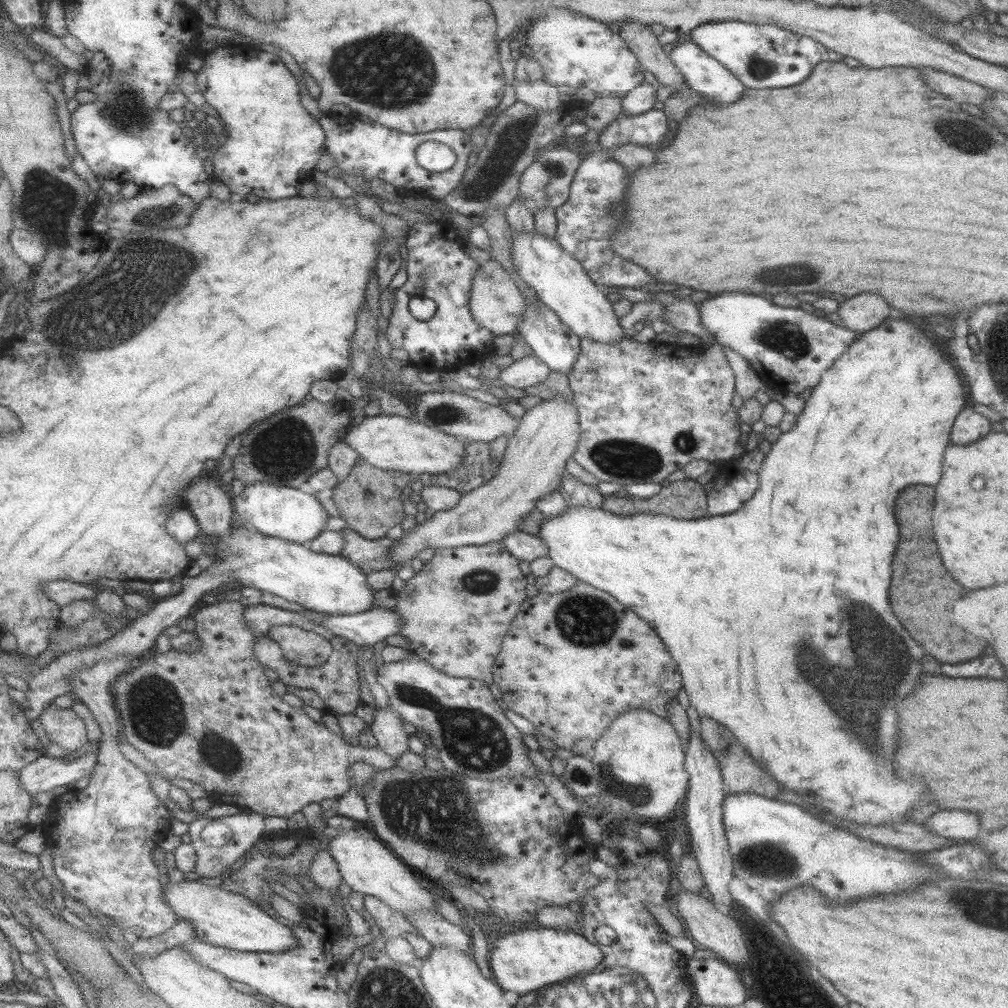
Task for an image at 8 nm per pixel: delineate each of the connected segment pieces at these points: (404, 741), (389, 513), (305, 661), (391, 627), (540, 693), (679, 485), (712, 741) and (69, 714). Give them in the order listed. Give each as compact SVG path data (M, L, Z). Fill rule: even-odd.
M375 706L374 721L371 723L379 746L397 762L409 750L409 734L405 730L406 720L395 707Z
M360 457L352 473L333 489L333 501L341 518L352 530L367 539L385 538L393 526L405 524L407 514L403 510L401 492L409 487L413 479L414 474L380 469Z
M281 625L268 634L282 649L284 657L293 665L319 667L330 660L333 645L319 633L301 627Z
M373 608L357 614L330 614L321 622L333 634L352 640L360 647L373 646L387 636L398 634L403 623L400 614L391 608Z
M579 581L579 584L573 586L572 589L558 592L557 594L539 591L537 595L529 597L523 602L520 611L512 622L512 627L503 641L501 654L496 658L494 682L502 691L500 705L505 710L514 710L517 714L521 714L521 716L530 720L536 726L536 730L548 737L557 747L570 750L575 755L586 755L588 757L593 752L592 746L596 740L603 735L605 729L621 713L624 713L627 709L643 708L643 710L648 710L665 719L667 702L671 697L675 697L679 688L682 687L677 663L669 656L663 641L649 626L649 623L645 622L640 615L637 615L629 607L617 602L617 599L614 599L608 591L590 586L582 581Z
M687 478L670 482L668 486L661 487L657 494L648 499L603 495L600 507L618 515L644 512L683 518L683 520L707 516L705 491L696 481Z
M708 716L700 717L700 737L703 739L707 750L718 760L722 781L725 786L725 793L755 793L767 798L778 798L781 788L777 786L777 782L771 778L771 774L767 774L762 766L749 756L749 753L742 748L739 741L733 736L730 730L714 721Z
M51 704L39 719L49 740L60 744L71 754L77 755L78 750L90 742L83 718L77 716L71 708L55 708Z

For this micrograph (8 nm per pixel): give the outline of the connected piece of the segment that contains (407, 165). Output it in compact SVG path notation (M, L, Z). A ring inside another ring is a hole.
M325 114L318 122L324 126L326 141L324 153L330 154L336 162L336 168L355 178L370 180L381 179L398 190L413 190L433 200L444 200L446 195L455 192L467 173L469 154L473 152L469 130L447 129L426 133L409 134L395 130L376 121L349 120L333 114ZM428 140L448 144L457 154L458 162L451 170L431 172L418 163L417 149Z

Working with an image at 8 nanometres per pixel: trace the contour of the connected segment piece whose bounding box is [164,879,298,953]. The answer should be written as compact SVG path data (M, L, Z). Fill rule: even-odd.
M183 879L177 884L168 883L164 890L164 902L179 915L180 920L186 920L193 925L196 938L213 946L266 953L291 950L298 943L293 928L277 922L269 909L243 894L225 890L220 885L207 886L201 884L198 879Z

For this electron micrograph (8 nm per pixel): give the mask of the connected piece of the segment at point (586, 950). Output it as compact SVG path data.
M537 926L508 929L508 931L505 930L505 934L501 935L501 938L495 936L495 928L493 928L495 940L489 968L492 977L506 991L527 994L533 990L541 990L576 974L589 973L595 964L604 960L600 947L597 947L595 942L589 942L581 931L538 926L539 930Z

